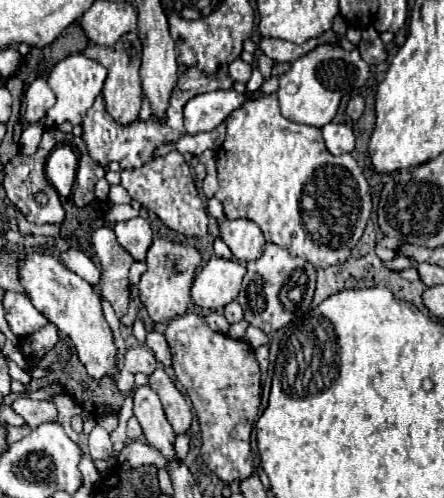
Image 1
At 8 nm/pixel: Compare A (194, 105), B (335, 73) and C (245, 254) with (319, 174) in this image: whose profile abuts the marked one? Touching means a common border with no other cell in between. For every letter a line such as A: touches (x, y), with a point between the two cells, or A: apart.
A: touches (236, 108)
B: touches (291, 120)
C: touches (252, 221)

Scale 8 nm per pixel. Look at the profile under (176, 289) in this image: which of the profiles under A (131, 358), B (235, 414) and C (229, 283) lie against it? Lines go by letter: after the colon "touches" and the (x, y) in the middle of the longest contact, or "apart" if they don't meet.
A: apart
B: touches (176, 316)
C: touches (192, 283)

